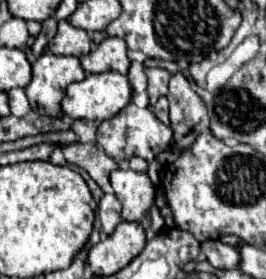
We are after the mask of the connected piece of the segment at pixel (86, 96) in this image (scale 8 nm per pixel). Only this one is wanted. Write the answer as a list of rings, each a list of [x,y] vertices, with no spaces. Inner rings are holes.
[[[115,71],[97,73],[97,75],[87,73],[83,81],[69,85],[69,89],[65,91],[65,97],[61,101],[61,109],[71,119],[85,119],[85,121],[101,123],[101,121],[117,115],[129,101],[131,101],[131,87],[129,87],[129,81],[125,75],[115,73]]]

